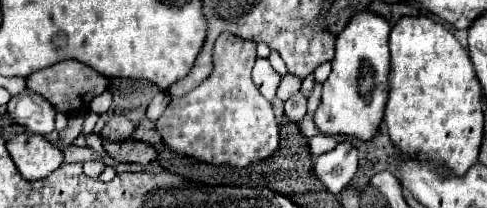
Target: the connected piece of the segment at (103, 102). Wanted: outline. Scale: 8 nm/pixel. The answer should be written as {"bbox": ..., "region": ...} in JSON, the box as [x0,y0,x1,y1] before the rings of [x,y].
{"bbox":[89,91,111,113],"region":[[[109,91],[93,97],[91,105],[89,105],[89,109],[95,113],[105,113],[105,111],[109,111],[109,107],[111,107],[111,93]]]}

